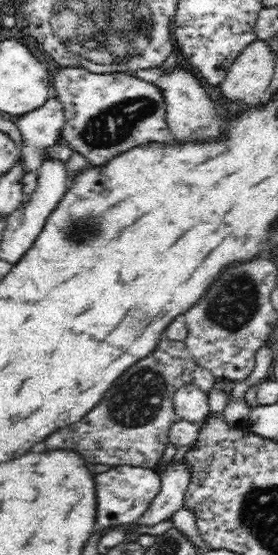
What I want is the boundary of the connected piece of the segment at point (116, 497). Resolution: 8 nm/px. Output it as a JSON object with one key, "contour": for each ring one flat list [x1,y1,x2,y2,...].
{"contour":[[136,466,111,467,96,476,96,496,98,496,98,528,122,527,133,523,150,506,160,492,160,474,149,468]]}

